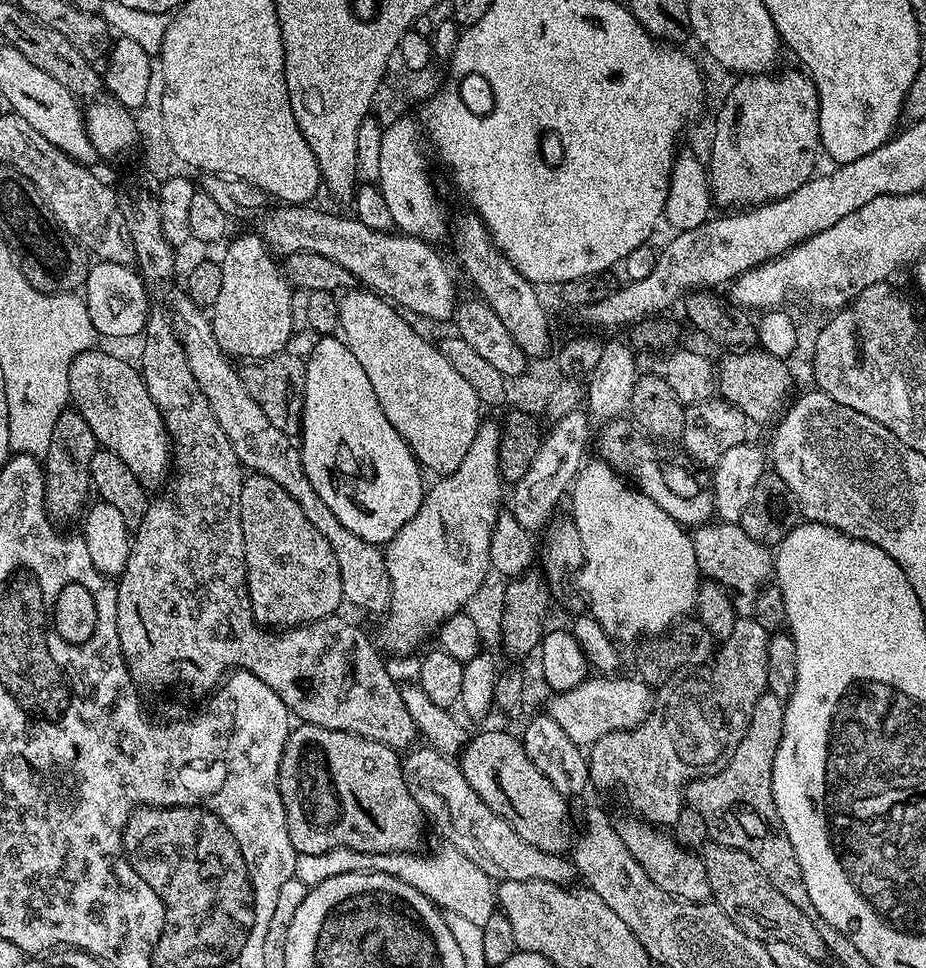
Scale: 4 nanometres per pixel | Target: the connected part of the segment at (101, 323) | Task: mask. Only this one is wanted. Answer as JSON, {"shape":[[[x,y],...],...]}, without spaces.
{"shape":[[[93,263],[84,280],[82,299],[88,307],[90,322],[94,322],[97,334],[101,337],[113,336],[116,340],[124,340],[127,336],[139,337],[148,325],[150,315],[147,290],[149,291],[139,271],[133,270],[129,265]]]}

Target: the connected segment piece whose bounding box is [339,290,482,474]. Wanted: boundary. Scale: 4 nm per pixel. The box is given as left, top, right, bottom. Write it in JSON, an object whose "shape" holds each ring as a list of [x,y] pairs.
{"shape":[[[372,290],[356,291],[345,291],[339,297],[339,331],[344,343],[354,350],[362,370],[366,370],[382,414],[402,434],[421,469],[435,474],[456,472],[482,419],[482,405],[478,394],[474,394],[474,386],[446,362],[435,343],[423,340],[404,321],[405,313],[395,304]]]}

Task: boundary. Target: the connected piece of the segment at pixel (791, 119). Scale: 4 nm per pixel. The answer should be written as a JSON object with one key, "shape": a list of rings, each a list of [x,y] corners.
{"shape":[[[795,71],[748,74],[737,79],[740,81],[729,90],[716,116],[712,153],[706,156],[712,198],[719,207],[720,204],[724,207],[721,209],[781,200],[817,175],[816,155],[819,157],[822,152],[818,126],[820,103],[808,73]]]}

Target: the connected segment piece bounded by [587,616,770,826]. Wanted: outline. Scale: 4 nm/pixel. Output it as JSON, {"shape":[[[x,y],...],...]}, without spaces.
{"shape":[[[741,616],[734,622],[734,630],[730,633],[730,638],[726,638],[715,649],[711,661],[702,664],[698,668],[689,668],[675,676],[671,676],[666,683],[659,685],[655,689],[654,699],[652,701],[652,712],[648,719],[636,728],[627,728],[621,732],[611,732],[605,734],[603,738],[598,738],[598,742],[594,742],[590,746],[588,757],[588,778],[593,789],[601,788],[602,791],[608,792],[611,788],[621,788],[624,796],[628,799],[628,804],[633,813],[640,819],[648,821],[649,824],[657,826],[675,826],[678,822],[678,814],[686,806],[686,789],[693,780],[701,780],[707,776],[718,774],[730,762],[730,758],[734,758],[734,754],[738,750],[738,746],[742,742],[742,738],[748,729],[750,722],[750,714],[754,710],[754,702],[758,702],[758,698],[762,698],[762,694],[768,691],[768,679],[766,678],[766,654],[768,653],[768,638],[770,632],[753,620],[752,616]]]}

